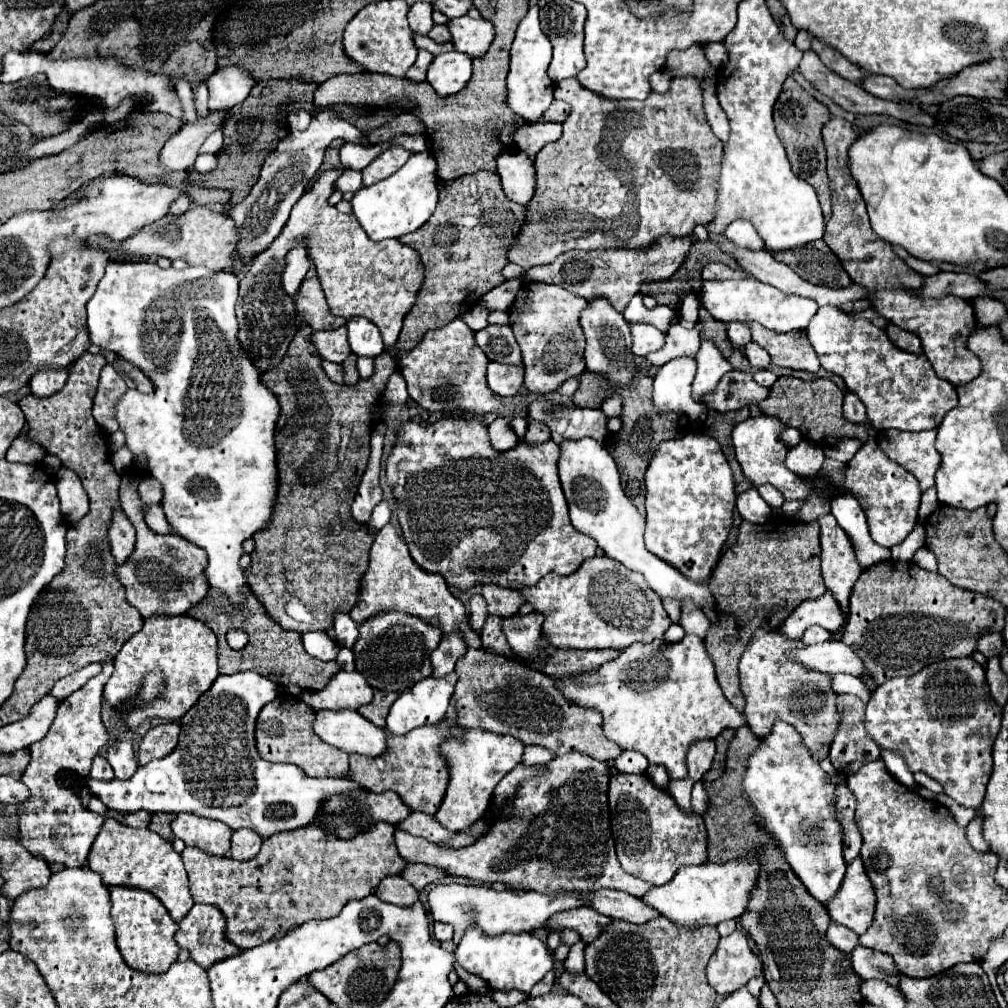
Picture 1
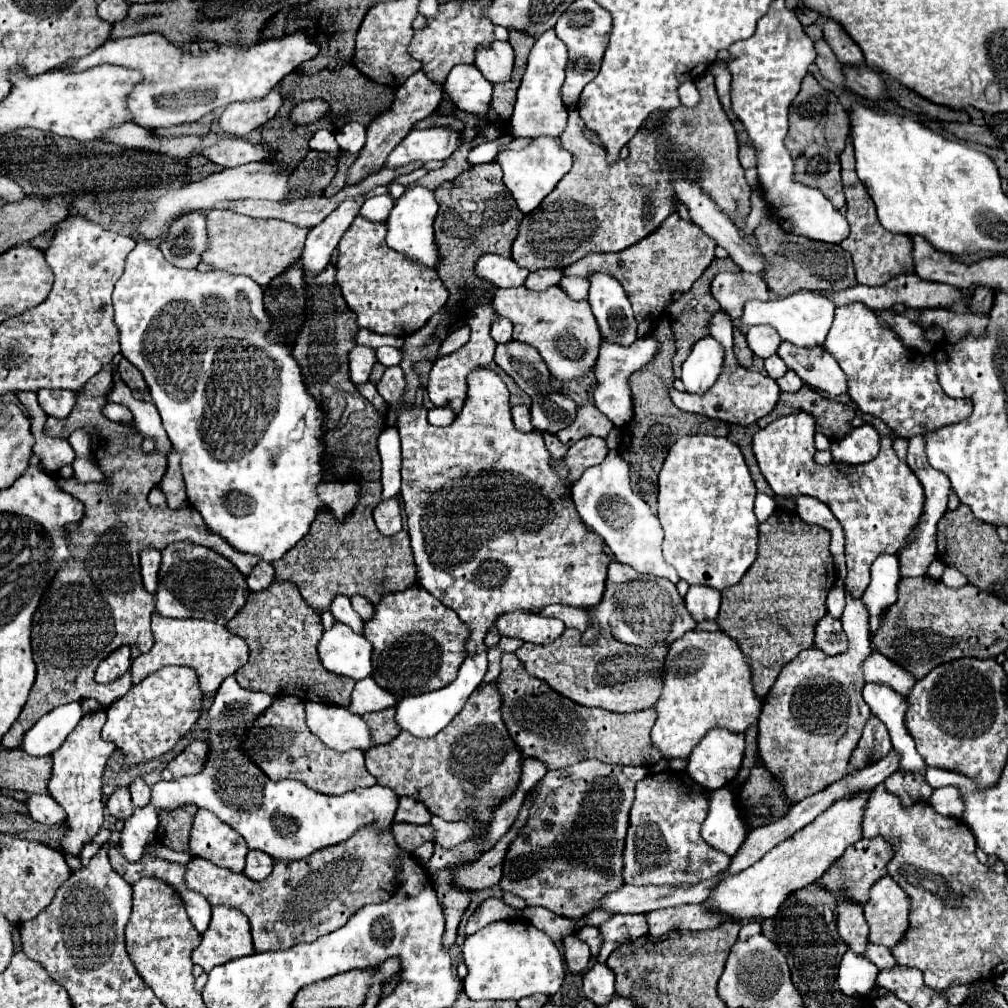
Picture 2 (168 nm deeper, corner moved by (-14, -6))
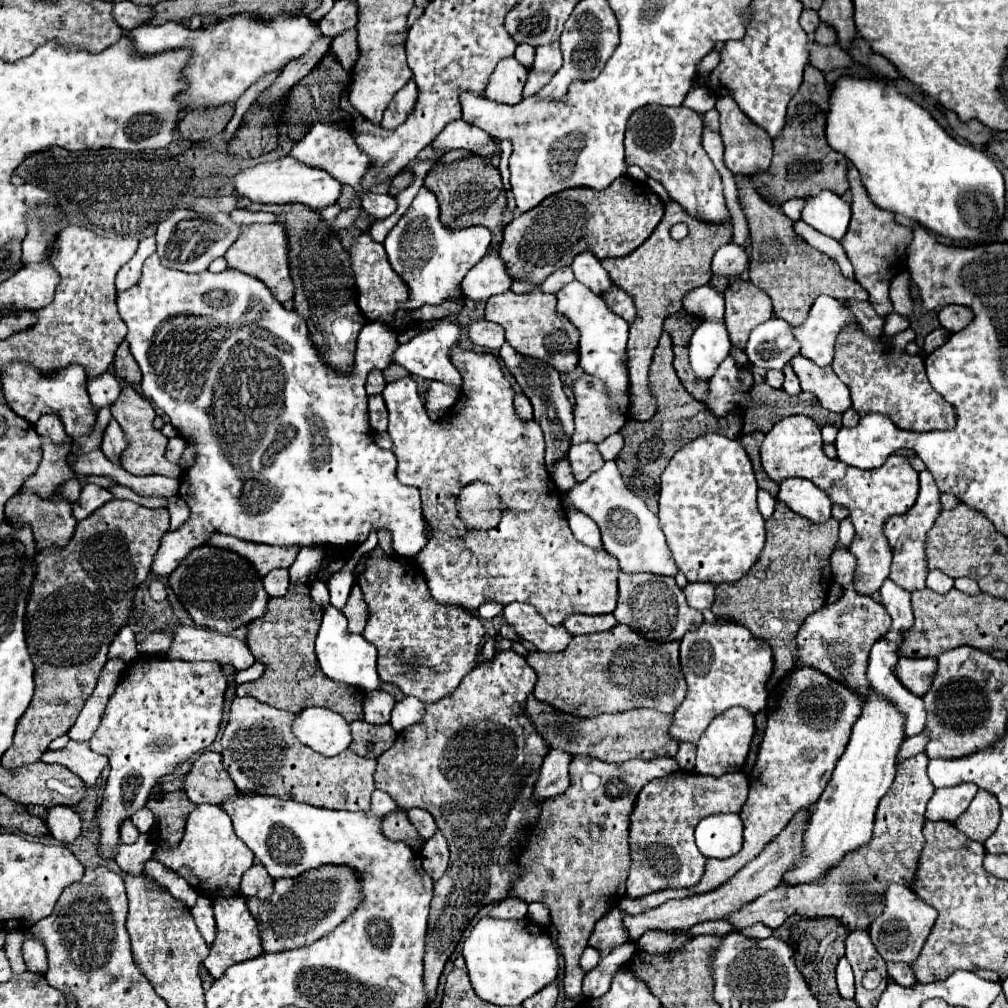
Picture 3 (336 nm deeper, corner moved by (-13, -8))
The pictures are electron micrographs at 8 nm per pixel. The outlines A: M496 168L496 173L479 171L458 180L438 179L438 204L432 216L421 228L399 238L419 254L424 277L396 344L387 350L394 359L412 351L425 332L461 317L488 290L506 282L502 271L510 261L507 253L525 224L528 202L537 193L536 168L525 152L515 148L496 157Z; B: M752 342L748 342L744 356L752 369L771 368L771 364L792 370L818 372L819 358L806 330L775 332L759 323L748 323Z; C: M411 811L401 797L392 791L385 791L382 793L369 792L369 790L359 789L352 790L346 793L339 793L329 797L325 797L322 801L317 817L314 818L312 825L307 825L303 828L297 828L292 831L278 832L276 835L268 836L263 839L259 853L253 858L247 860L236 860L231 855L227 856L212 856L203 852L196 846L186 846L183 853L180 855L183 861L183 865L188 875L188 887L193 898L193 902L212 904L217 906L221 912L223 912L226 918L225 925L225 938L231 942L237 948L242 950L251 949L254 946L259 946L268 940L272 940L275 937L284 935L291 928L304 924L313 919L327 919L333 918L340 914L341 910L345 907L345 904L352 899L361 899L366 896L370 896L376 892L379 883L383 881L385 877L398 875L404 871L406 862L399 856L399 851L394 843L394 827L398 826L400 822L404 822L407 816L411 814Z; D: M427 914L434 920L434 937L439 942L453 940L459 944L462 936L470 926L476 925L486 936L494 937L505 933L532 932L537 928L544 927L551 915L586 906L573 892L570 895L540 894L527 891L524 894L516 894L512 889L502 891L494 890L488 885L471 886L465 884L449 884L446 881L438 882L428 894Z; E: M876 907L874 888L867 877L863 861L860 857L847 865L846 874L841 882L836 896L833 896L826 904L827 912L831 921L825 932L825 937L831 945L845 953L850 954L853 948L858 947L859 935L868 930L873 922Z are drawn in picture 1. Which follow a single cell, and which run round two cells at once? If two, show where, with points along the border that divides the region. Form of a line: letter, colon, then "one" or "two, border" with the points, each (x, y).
A: two, border (496, 172), (504, 193), (512, 201), (526, 205)
B: two, border (752, 341), (766, 351), (771, 363)
C: two, border (311, 825), (340, 839), (358, 835), (380, 821), (394, 826)
D: two, border (434, 922), (446, 923), (452, 929), (452, 939)
E: two, border (832, 921), (845, 925), (858, 935)

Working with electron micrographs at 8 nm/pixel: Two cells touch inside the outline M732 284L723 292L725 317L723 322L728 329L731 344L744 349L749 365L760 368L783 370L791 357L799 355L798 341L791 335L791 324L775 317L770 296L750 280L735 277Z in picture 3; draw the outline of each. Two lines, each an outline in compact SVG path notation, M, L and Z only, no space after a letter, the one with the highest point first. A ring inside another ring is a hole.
M735 277L732 284L723 292L725 300L725 317L723 322L726 329L728 329L731 344L737 348L745 349L750 332L760 324L769 320L774 316L773 307L770 296L750 280L742 280L742 278Z
M773 316L750 332L744 352L751 366L759 366L766 370L783 370L786 365L789 365L791 357L799 355L799 345L798 341L791 335L791 324Z

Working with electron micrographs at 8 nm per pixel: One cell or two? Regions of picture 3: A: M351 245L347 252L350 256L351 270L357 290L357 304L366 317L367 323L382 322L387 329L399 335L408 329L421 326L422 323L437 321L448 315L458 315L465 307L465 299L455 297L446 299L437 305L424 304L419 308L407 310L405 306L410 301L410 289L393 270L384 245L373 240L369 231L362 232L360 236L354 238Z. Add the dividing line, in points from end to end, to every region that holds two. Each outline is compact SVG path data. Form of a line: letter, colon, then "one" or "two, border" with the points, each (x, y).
A: one

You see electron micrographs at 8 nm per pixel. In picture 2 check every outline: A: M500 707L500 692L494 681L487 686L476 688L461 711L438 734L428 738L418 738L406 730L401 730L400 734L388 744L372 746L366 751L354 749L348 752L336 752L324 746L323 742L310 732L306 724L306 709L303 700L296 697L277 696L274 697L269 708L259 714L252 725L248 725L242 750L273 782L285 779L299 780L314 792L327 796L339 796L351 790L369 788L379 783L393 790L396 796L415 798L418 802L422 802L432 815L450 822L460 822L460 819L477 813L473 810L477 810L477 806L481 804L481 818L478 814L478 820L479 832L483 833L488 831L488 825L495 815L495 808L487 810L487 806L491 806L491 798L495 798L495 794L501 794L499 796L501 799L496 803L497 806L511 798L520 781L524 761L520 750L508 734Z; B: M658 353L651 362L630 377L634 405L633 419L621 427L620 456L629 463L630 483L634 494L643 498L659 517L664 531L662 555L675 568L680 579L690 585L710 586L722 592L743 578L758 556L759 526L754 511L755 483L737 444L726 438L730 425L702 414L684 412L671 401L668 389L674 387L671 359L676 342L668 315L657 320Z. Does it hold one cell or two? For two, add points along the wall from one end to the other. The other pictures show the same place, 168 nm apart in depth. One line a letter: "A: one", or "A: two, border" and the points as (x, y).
A: two, border (365, 751), (364, 761), (366, 769), (377, 782)
B: two, border (725, 437), (711, 433), (686, 434), (679, 437), (670, 446), (657, 475), (657, 513)

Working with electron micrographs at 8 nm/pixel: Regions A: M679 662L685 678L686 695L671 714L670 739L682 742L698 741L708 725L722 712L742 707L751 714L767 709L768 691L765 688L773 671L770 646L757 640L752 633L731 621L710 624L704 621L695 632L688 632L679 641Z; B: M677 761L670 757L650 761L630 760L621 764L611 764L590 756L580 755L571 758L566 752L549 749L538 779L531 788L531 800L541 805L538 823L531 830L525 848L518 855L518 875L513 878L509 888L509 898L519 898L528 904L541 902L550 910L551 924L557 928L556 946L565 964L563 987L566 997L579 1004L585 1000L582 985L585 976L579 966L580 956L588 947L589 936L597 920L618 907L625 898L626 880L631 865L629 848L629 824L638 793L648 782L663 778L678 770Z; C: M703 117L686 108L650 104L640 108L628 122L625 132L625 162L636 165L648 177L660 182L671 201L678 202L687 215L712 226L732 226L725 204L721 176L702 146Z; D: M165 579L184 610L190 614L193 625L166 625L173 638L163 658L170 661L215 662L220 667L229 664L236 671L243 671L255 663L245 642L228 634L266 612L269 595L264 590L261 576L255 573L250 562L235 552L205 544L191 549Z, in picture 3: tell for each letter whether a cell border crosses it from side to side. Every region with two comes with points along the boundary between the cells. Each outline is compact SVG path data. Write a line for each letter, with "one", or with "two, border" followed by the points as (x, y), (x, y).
A: one
B: two, border (571, 758), (568, 765), (567, 788), (562, 793), (547, 797), (540, 804)
C: one
D: two, border (193, 625), (205, 626), (227, 634)

